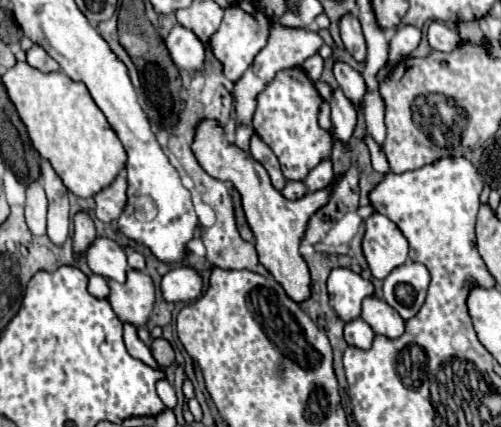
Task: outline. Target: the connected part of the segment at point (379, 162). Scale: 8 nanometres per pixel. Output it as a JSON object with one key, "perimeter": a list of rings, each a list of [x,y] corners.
{"perimeter":[[[364,135],[362,139],[364,139],[364,143],[366,143],[368,149],[370,149],[370,155],[372,155],[372,167],[374,167],[374,170],[382,174],[388,173],[389,165],[381,147],[374,139],[372,139],[372,137],[370,137],[370,135]]]}

